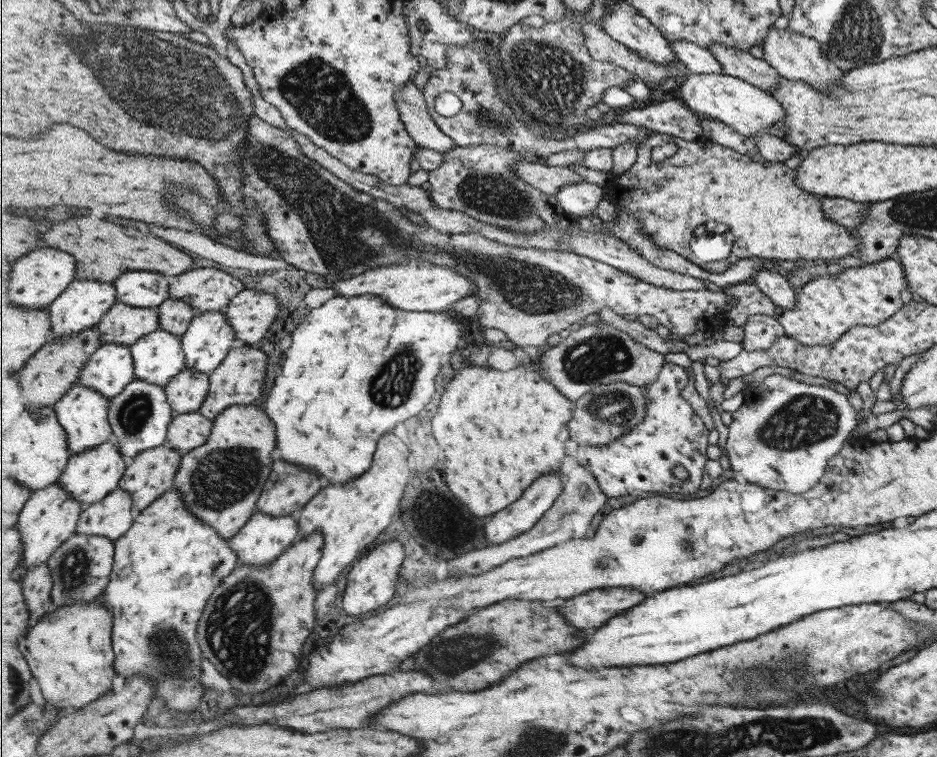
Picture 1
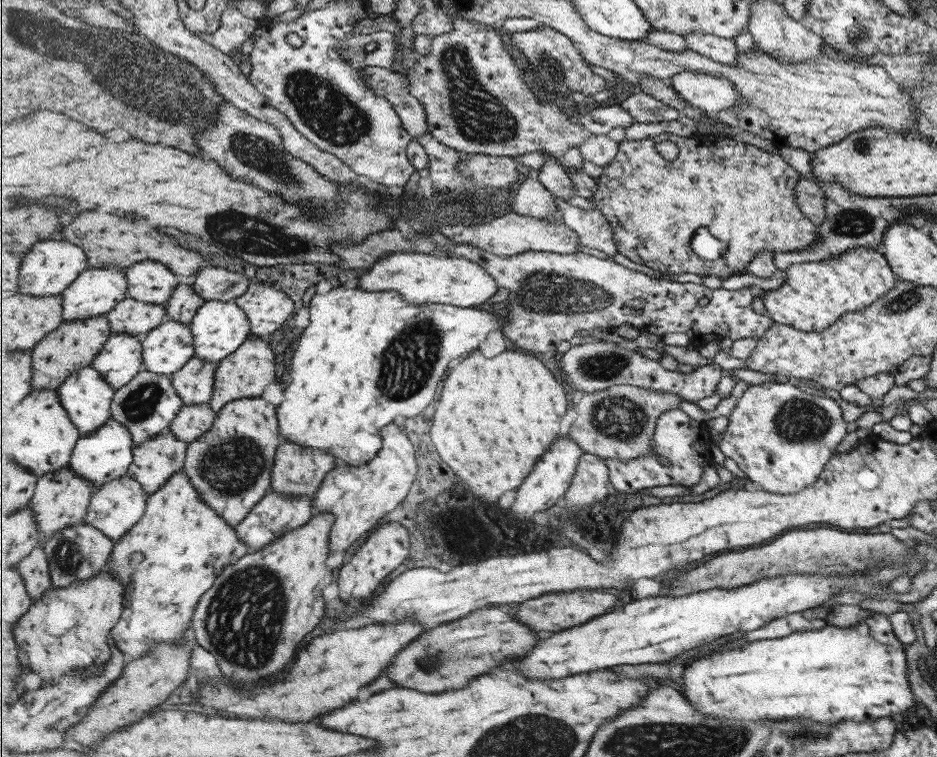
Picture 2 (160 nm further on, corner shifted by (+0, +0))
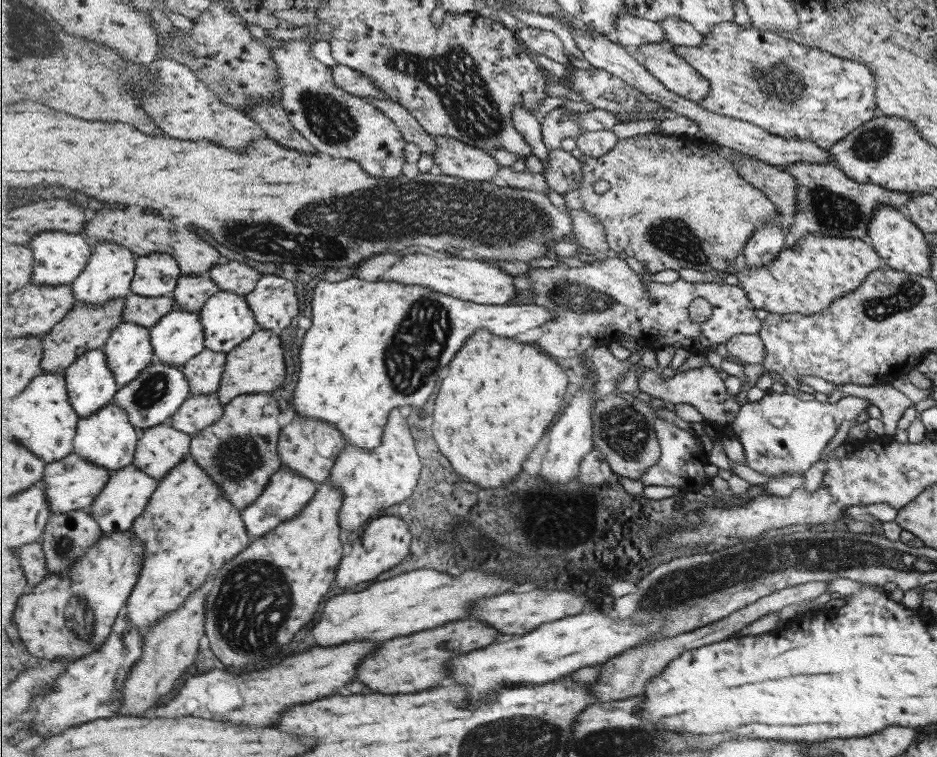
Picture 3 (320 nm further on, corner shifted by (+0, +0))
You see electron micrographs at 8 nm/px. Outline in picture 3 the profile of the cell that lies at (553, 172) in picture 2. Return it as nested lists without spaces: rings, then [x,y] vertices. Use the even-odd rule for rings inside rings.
[[[519,103],[518,105],[514,106],[514,125],[517,130],[523,136],[527,139],[527,142],[531,143],[531,146],[533,147],[533,156],[537,156],[545,164],[545,169],[546,169],[546,164],[548,163],[549,160],[549,153],[550,149],[545,146],[544,140],[543,140],[543,133],[542,133],[542,120],[540,119],[539,115],[535,114],[532,110],[529,110],[524,104]]]

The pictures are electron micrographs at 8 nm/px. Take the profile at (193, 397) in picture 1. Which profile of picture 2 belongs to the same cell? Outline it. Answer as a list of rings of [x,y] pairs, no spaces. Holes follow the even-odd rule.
[[[195,356],[179,372],[171,375],[173,386],[184,404],[193,406],[210,403],[219,365]]]

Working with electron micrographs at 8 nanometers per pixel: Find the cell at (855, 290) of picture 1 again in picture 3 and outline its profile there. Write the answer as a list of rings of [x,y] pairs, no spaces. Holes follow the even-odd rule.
[[[813,233],[801,237],[794,247],[784,246],[767,266],[748,266],[734,271],[734,273],[740,278],[739,285],[743,287],[743,290],[746,290],[755,308],[761,308],[768,313],[810,315],[823,310],[842,294],[850,293],[851,290],[856,289],[868,272],[879,269],[881,266],[879,256],[867,240],[835,238]]]

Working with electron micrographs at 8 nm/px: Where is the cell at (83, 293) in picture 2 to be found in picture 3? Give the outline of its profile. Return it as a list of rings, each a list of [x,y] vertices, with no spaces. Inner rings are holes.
[[[99,242],[92,248],[90,261],[81,276],[72,284],[77,303],[102,305],[110,300],[127,297],[132,292],[132,281],[137,273],[137,256],[126,246]]]

